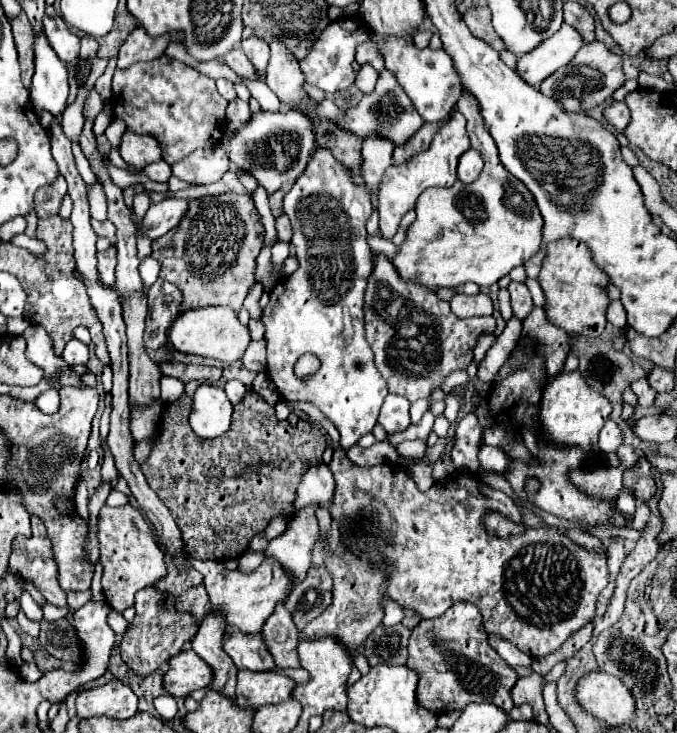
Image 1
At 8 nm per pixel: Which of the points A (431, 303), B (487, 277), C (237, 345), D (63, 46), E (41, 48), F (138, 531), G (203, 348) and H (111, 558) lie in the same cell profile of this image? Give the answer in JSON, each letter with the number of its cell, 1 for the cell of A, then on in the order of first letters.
{"A":1,"B":2,"C":3,"D":4,"E":5,"F":6,"G":3,"H":6}

